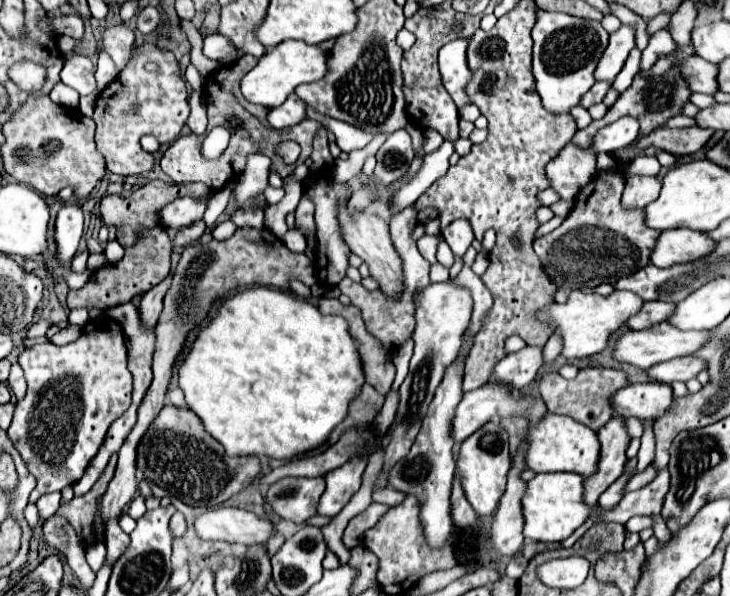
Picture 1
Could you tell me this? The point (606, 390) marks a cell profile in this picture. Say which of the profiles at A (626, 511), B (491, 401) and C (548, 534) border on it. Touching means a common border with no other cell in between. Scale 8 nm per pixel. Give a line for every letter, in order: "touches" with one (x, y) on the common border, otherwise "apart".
A: apart
B: touches (543, 401)
C: apart

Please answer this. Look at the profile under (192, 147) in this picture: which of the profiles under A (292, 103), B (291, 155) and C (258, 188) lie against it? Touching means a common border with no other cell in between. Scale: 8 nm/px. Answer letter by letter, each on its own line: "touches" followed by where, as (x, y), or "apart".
A: touches (280, 129)
B: touches (281, 157)
C: touches (252, 153)

